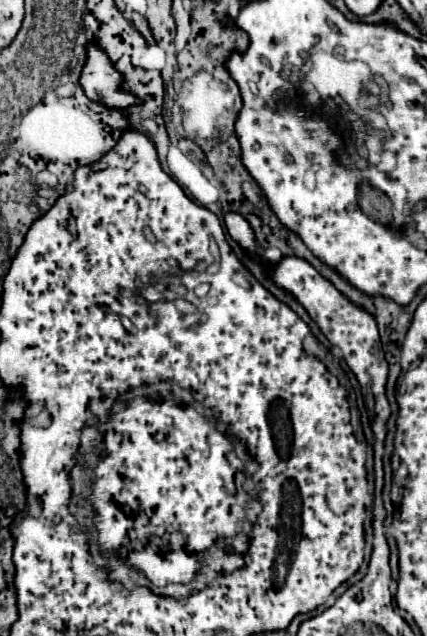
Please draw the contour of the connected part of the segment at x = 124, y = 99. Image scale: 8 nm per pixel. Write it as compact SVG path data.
M90 41L86 45L86 61L80 71L80 87L84 93L108 109L128 109L142 105L144 101L124 89L122 83L124 75L114 67L108 53L96 41Z

